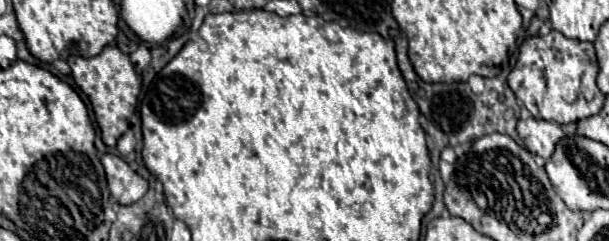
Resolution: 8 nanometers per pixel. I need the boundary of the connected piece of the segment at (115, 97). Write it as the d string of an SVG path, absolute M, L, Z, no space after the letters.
M107 46L101 54L93 56L93 58L71 56L71 58L67 58L67 62L71 66L71 76L73 76L75 84L91 100L91 106L93 106L93 112L95 112L95 118L97 118L97 124L101 128L103 142L107 146L115 146L117 140L129 128L129 118L135 112L137 96L139 96L139 90L141 90L141 78L135 72L133 62L117 46Z

